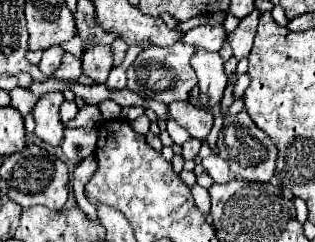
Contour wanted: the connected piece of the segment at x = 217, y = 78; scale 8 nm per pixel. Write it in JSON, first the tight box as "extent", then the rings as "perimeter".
{"extent":[190,47,228,107],"perimeter":[[[196,47],[194,55],[190,59],[190,65],[198,75],[200,91],[210,97],[210,107],[218,105],[224,95],[226,81],[228,81],[226,73],[224,73],[224,61],[220,59],[220,55],[206,51],[202,47]]]}

